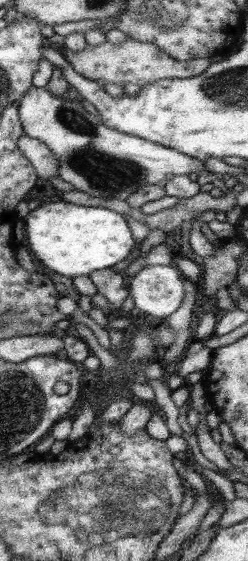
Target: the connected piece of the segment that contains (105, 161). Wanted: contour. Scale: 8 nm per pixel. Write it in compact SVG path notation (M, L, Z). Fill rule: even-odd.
M28 88L20 98L18 116L26 136L38 138L50 152L54 152L54 158L60 162L60 180L92 198L126 200L130 192L136 188L140 190L146 184L164 184L168 176L194 178L194 172L202 172L198 160L144 138L112 130L104 126L100 118L88 114L82 104L68 100L68 96L56 98L44 88Z

